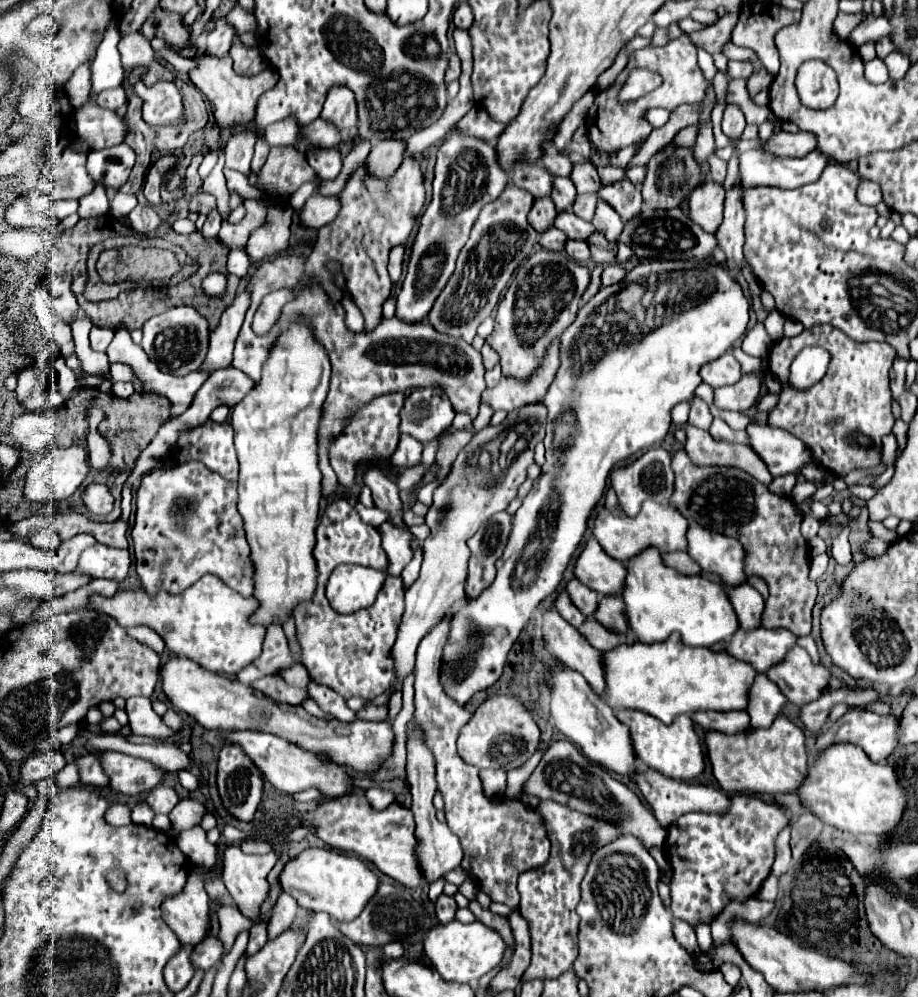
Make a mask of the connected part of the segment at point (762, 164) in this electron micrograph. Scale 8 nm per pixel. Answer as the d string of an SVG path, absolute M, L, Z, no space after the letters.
M752 149L740 155L740 179L746 183L746 187L768 185L780 189L796 189L816 181L826 163L828 159L818 155L818 151L812 151L800 159L790 159Z

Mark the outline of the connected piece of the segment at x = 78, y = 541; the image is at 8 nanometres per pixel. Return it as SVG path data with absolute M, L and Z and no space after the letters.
M80 533L68 541L62 541L62 545L56 551L56 559L58 559L58 571L60 573L70 573L78 567L78 557L86 547L92 547L96 543L96 539L88 533Z

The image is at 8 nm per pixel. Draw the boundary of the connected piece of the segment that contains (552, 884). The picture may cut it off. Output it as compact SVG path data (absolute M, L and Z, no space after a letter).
M540 801L538 813L544 819L544 827L548 839L552 843L550 859L546 865L526 871L518 879L520 891L520 913L530 923L532 935L532 963L522 975L522 981L532 979L552 979L568 971L578 957L578 915L576 905L580 901L580 881L586 873L590 855L614 841L618 835L616 827L610 823L598 823L598 819L586 819L586 815L578 815L570 811L570 807L562 807L554 801Z

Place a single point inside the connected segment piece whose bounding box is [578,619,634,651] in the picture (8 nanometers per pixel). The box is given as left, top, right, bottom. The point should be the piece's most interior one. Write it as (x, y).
(597, 635)

